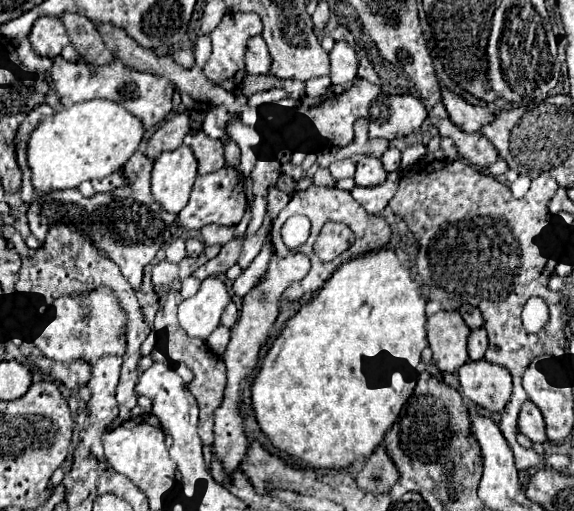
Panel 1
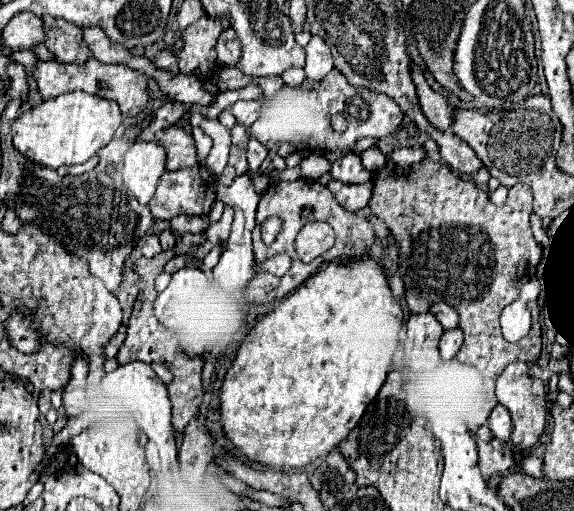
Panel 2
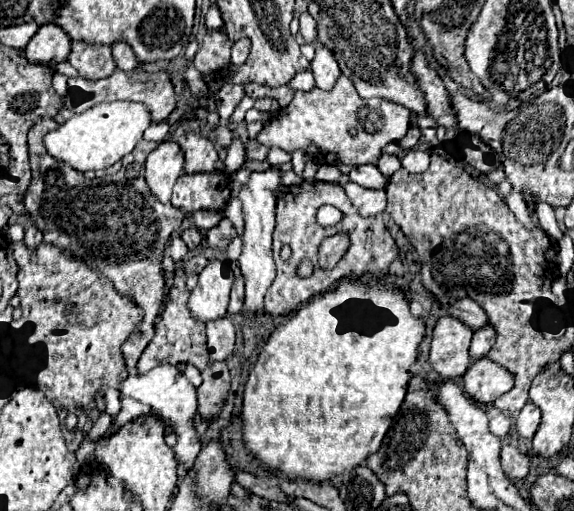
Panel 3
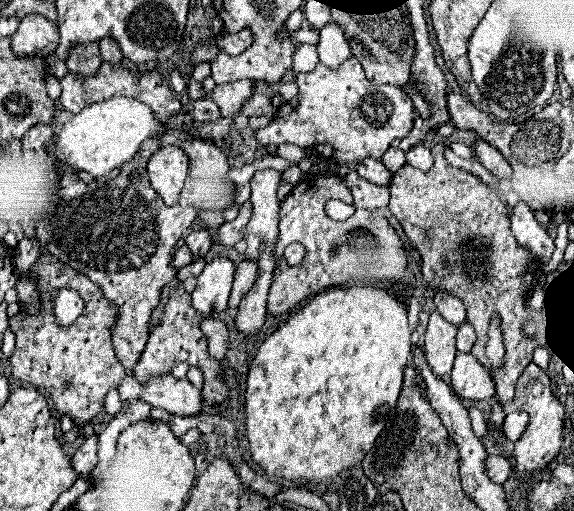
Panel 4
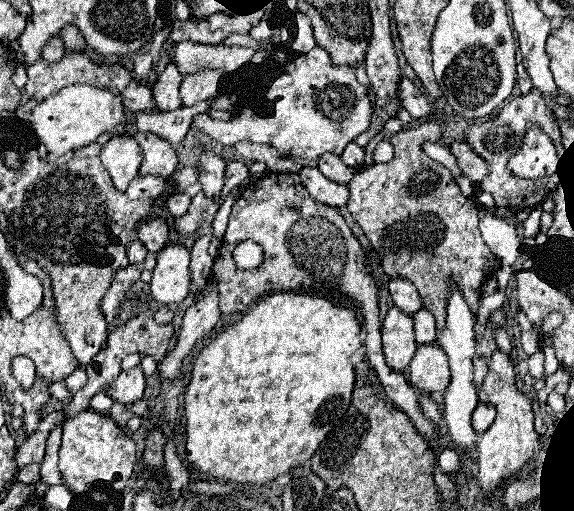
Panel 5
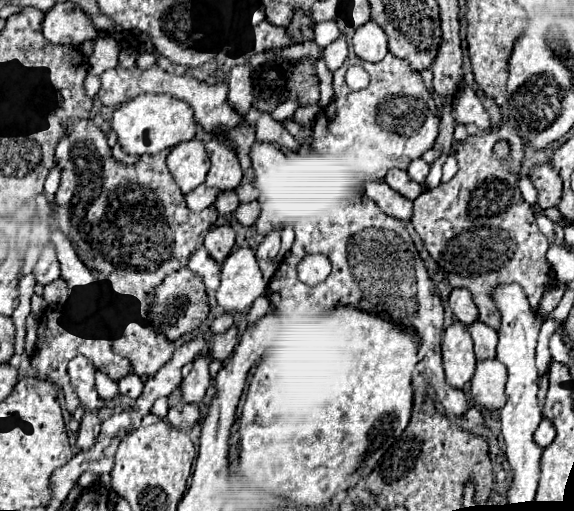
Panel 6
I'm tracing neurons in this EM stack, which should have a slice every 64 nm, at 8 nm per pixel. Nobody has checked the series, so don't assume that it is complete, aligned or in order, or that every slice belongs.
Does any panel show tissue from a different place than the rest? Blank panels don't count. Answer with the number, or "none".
none

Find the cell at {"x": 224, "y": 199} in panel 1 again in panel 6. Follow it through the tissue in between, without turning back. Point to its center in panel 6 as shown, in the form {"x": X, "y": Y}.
{"x": 200, "y": 199}

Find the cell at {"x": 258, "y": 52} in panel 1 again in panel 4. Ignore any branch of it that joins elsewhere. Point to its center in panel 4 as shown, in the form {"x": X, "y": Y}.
{"x": 234, "y": 43}

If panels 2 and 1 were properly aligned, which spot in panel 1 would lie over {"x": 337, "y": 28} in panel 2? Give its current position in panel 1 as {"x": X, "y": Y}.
{"x": 358, "y": 31}

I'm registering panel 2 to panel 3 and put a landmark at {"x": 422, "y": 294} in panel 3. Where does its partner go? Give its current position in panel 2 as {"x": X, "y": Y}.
{"x": 400, "y": 287}

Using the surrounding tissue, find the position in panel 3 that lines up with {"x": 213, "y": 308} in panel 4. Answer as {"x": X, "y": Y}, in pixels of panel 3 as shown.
{"x": 218, "y": 306}

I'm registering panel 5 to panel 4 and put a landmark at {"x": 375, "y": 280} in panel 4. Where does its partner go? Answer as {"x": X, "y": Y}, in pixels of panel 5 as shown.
{"x": 329, "y": 279}

